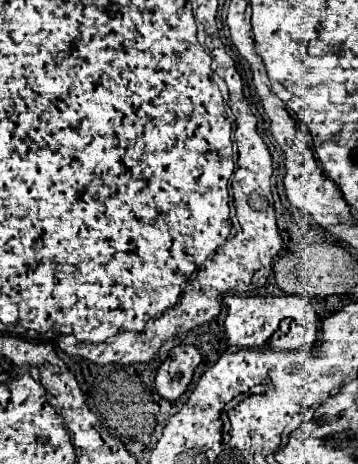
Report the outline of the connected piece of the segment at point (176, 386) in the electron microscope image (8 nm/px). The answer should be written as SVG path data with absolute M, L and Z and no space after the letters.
M191 344L175 346L155 376L157 392L167 400L177 400L191 384L193 372L201 362L201 354Z

